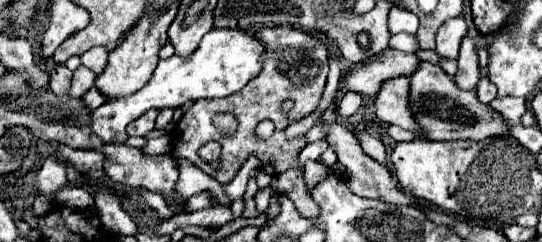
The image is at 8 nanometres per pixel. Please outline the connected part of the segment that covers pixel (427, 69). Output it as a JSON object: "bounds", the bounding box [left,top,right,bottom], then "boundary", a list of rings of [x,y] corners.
{"bounds":[409,62,509,140],"boundary":[[[421,62],[409,76],[409,110],[419,126],[417,138],[425,140],[483,140],[509,134],[507,122],[491,106],[481,104],[475,90],[461,90],[439,64]]]}

